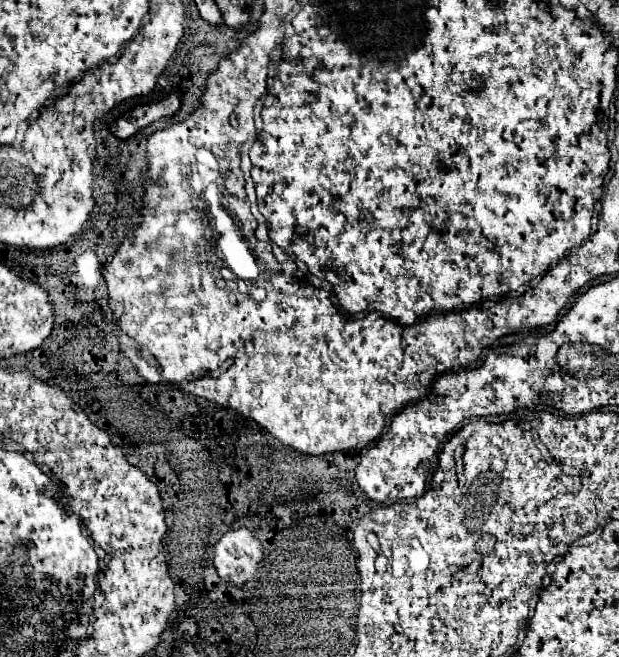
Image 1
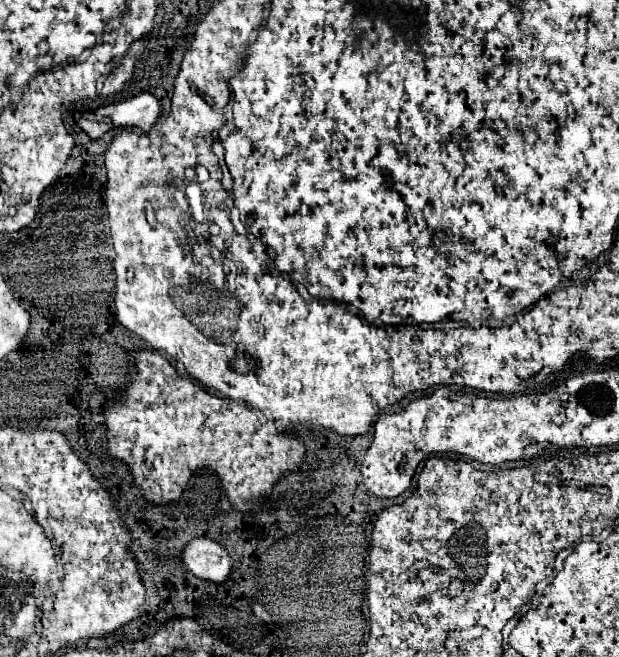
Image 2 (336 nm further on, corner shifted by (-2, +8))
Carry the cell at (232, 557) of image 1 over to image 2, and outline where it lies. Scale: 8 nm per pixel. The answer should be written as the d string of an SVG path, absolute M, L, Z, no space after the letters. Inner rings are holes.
M206 537L186 543L180 559L194 577L214 583L222 583L232 569L232 559L228 551L220 543Z

